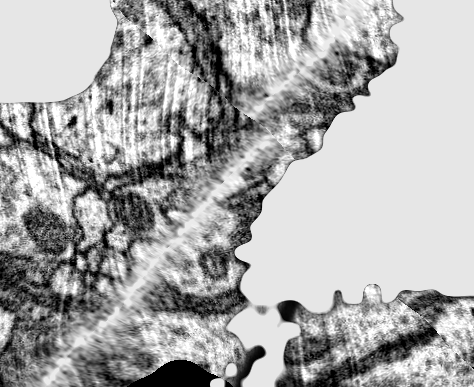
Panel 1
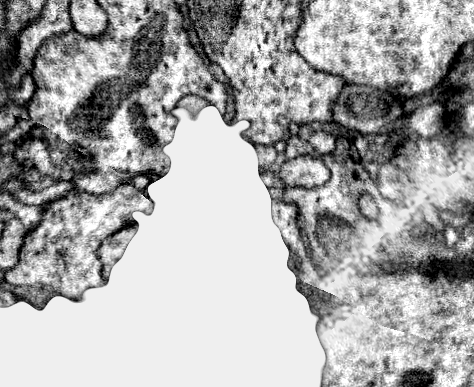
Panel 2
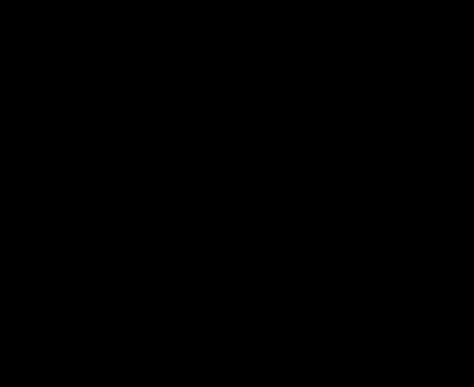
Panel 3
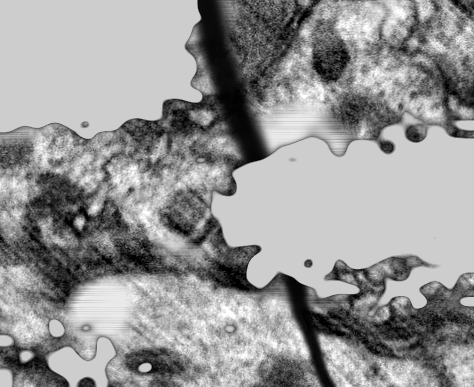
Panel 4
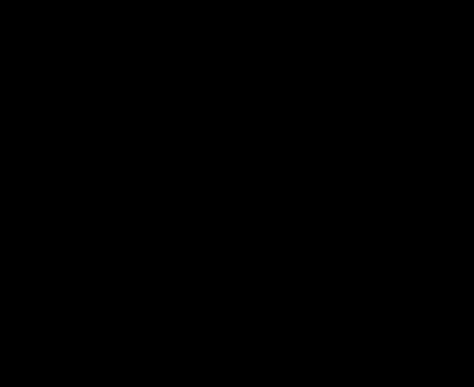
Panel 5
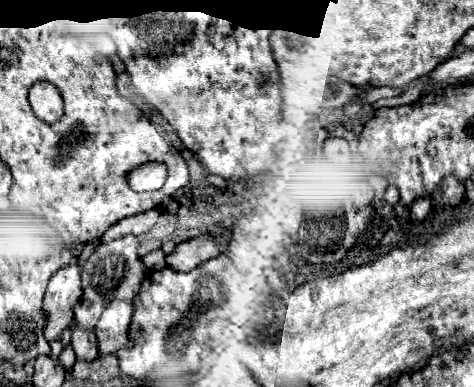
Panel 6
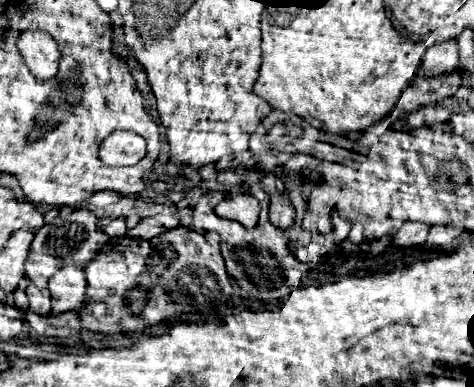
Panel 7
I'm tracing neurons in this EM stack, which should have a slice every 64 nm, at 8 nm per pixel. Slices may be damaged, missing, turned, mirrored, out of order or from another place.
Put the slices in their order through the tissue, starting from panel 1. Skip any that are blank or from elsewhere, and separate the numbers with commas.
1, 6, 7, 2, 4

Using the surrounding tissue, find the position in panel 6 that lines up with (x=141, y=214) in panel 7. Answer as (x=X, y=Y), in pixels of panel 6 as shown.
(x=177, y=238)

